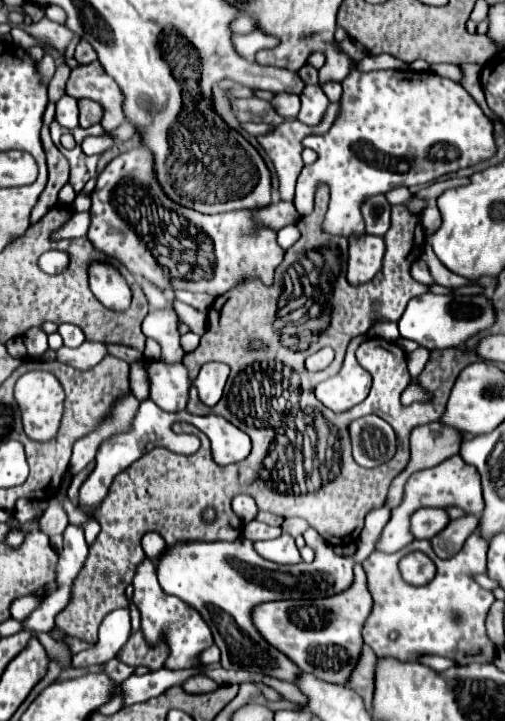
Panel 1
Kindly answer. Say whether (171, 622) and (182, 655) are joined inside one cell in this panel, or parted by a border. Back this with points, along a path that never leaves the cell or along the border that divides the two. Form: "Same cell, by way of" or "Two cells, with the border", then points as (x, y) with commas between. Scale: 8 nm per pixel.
Same cell, by way of (177, 639)

